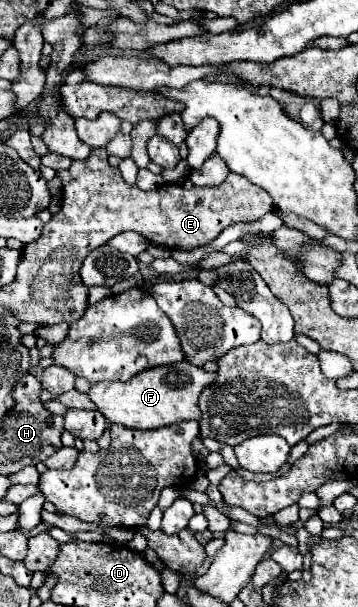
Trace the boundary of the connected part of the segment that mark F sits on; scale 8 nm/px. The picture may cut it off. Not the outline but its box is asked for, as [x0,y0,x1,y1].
[88,360,214,430]

